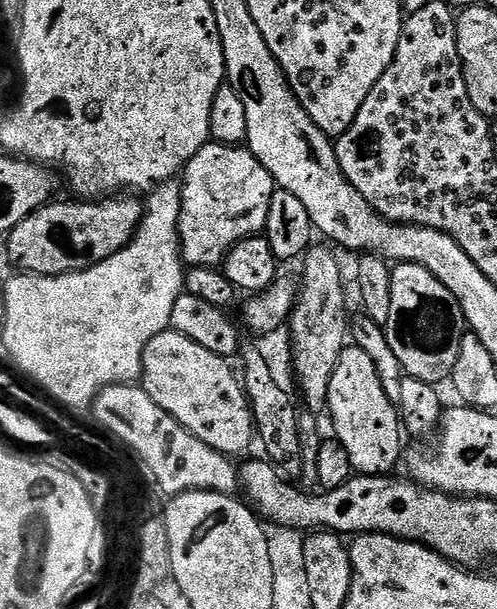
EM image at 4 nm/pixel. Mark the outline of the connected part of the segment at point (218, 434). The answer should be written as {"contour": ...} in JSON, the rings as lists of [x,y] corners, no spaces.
{"contour":[[[168,330],[157,334],[145,346],[143,355],[143,375],[141,377],[141,386],[185,430],[189,430],[201,442],[205,442],[213,451],[223,452],[232,458],[238,457],[238,452],[243,452],[251,444],[251,439],[256,439],[255,419],[252,416],[251,402],[248,400],[240,377],[230,368],[228,361],[222,356],[213,354],[213,350],[205,350],[205,346],[197,346],[189,338],[185,338],[179,332]]]}

